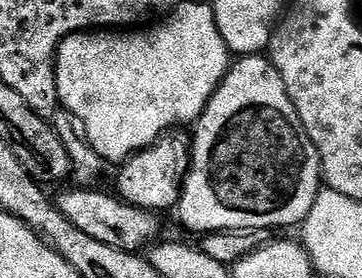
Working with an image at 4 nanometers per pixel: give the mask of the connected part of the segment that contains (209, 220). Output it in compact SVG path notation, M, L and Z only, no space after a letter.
M239 56L233 62L230 72L226 74L226 78L222 80L222 84L218 86L218 90L212 95L212 99L207 103L206 109L201 117L198 118L193 129L194 141L192 137L190 171L186 174L186 179L182 186L182 199L176 206L176 213L182 216L184 228L191 229L192 232L198 233L197 235L205 235L207 233L223 233L225 229L271 231L270 229L282 229L285 225L301 226L308 215L308 211L312 211L312 203L316 203L316 195L320 192L320 186L323 184L322 164L312 139L308 139L308 135L300 123L300 115L296 115L296 107L292 107L292 99L288 99L288 91L284 87L284 79L280 79L280 71L276 71L276 67L270 61L269 56Z

